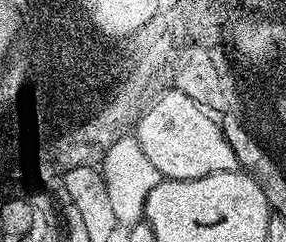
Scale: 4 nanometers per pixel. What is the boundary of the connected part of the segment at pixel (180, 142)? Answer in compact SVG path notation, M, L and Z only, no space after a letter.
M166 89L156 98L153 106L142 112L141 120L135 126L138 143L142 145L143 154L154 164L162 178L170 181L190 181L206 177L212 173L232 173L238 168L237 156L231 149L231 143L225 138L218 118L208 117L199 106L198 102L186 93L177 89Z

